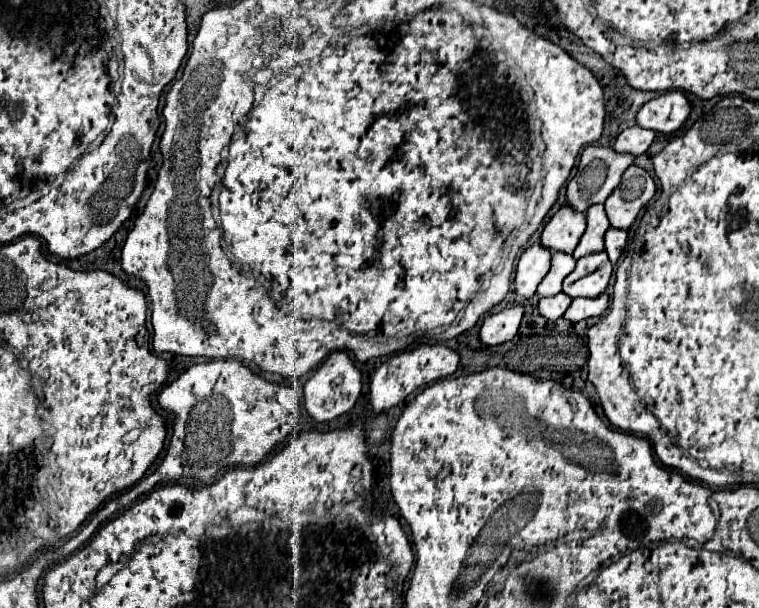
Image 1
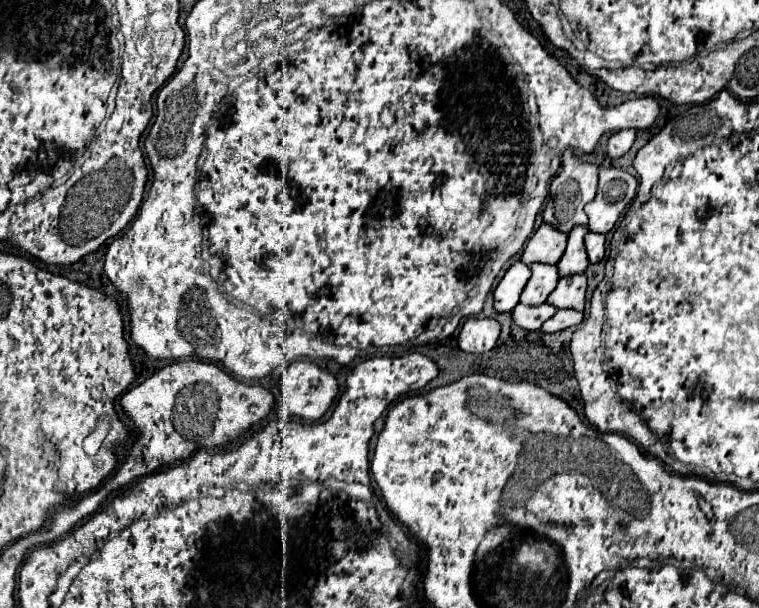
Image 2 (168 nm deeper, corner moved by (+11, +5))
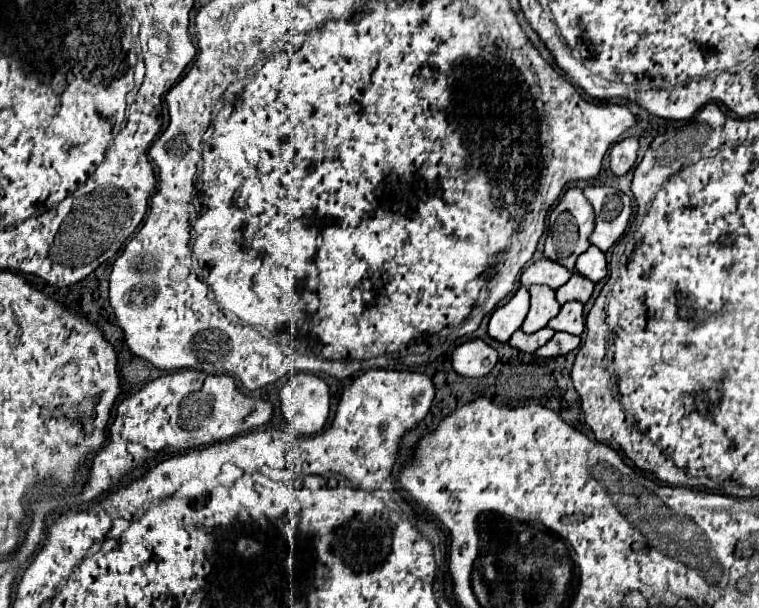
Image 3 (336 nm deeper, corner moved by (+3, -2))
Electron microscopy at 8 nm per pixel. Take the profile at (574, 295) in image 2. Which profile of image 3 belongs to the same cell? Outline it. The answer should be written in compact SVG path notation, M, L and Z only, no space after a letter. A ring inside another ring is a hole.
M565 303L559 315L549 321L549 329L571 333L571 335L581 335L583 327L585 325L583 325L583 305L581 303Z

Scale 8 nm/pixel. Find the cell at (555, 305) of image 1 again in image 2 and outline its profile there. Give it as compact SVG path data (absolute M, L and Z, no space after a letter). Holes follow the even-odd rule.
M517 304L513 308L513 320L517 326L525 328L525 330L539 330L543 326L545 320L549 320L555 314L555 306L553 304L537 304L537 306L527 306L527 304Z

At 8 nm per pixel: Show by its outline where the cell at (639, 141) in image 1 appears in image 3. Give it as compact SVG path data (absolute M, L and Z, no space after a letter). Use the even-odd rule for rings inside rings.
M635 137L623 139L623 141L613 145L613 149L609 153L609 165L611 165L613 175L621 177L621 175L625 175L635 165L637 147L639 147L639 143L637 143Z

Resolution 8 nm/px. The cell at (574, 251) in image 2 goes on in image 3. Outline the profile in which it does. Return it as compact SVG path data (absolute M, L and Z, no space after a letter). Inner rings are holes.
M573 275L559 291L557 291L557 303L565 305L569 301L579 301L579 303L587 303L589 297L593 293L593 283L581 279L581 275Z

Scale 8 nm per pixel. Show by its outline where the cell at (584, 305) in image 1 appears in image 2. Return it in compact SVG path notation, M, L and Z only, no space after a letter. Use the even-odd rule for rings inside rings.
M559 308L543 326L541 330L543 332L559 332L559 330L565 330L569 326L579 326L583 322L583 312L581 310L575 310L575 308Z

